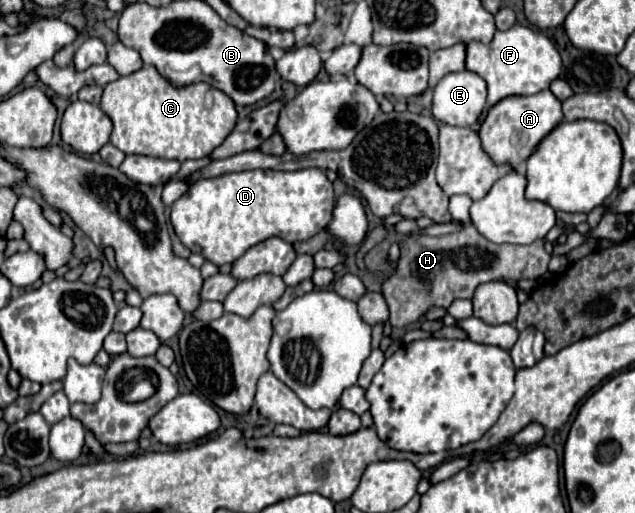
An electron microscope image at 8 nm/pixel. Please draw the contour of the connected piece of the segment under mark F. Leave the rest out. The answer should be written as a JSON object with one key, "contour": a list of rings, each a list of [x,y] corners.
{"contour":[[[516,23],[508,31],[496,31],[494,39],[488,45],[480,41],[470,41],[466,51],[466,69],[484,77],[487,84],[487,102],[479,117],[482,122],[490,105],[498,103],[500,99],[508,95],[534,95],[548,89],[562,71],[562,57],[542,31]]]}

